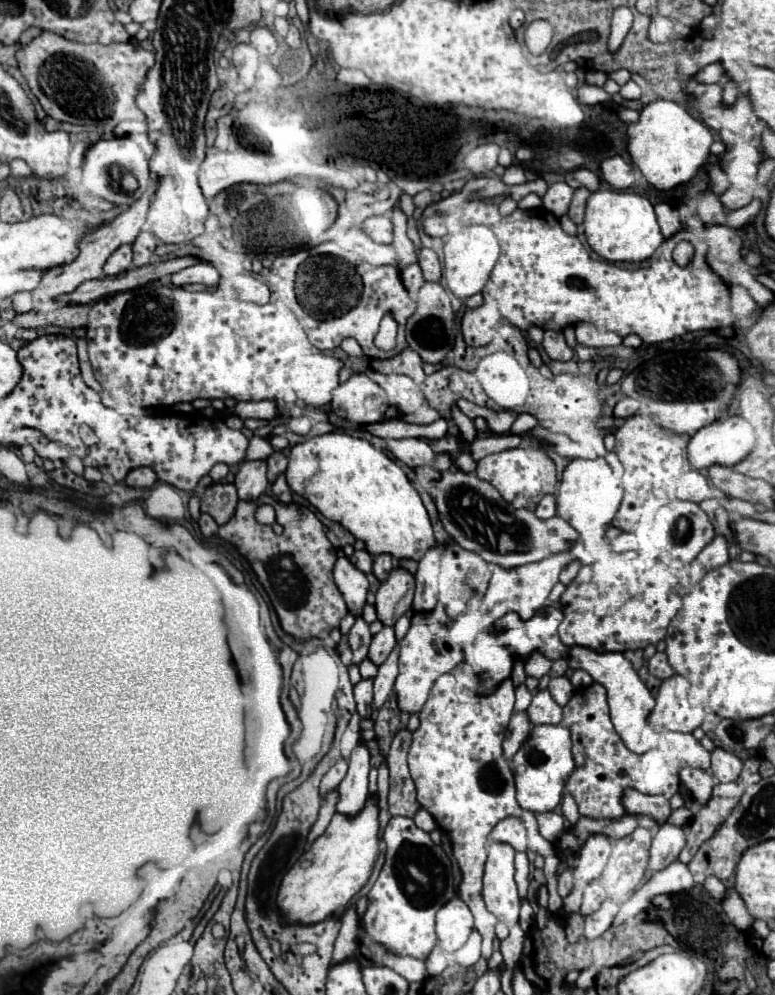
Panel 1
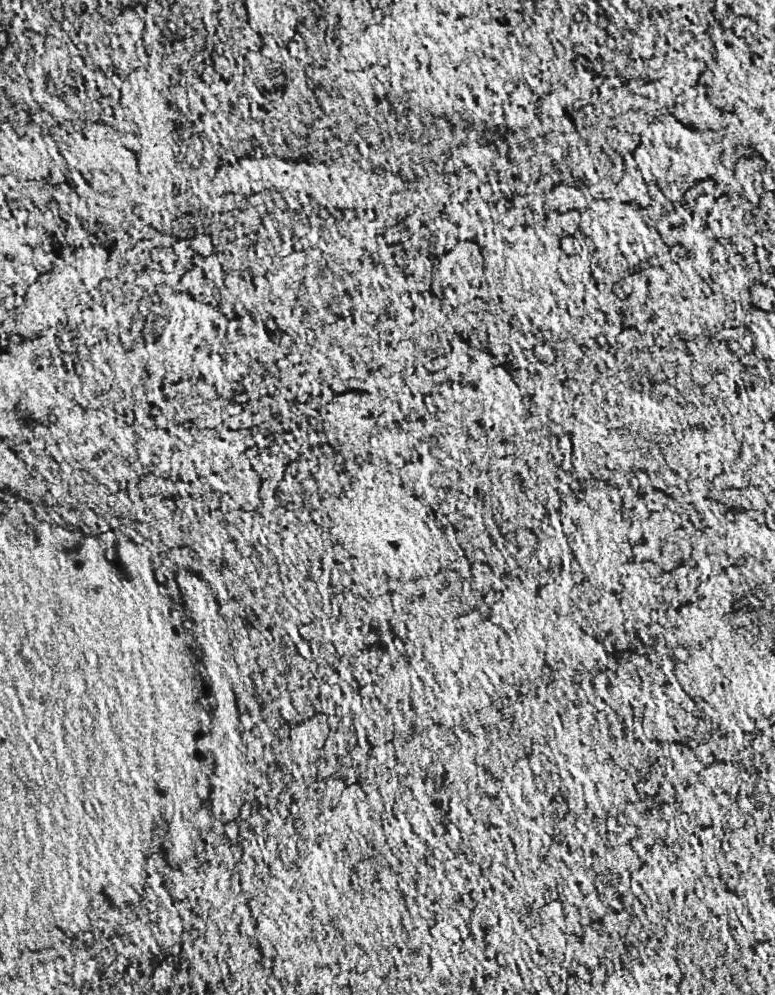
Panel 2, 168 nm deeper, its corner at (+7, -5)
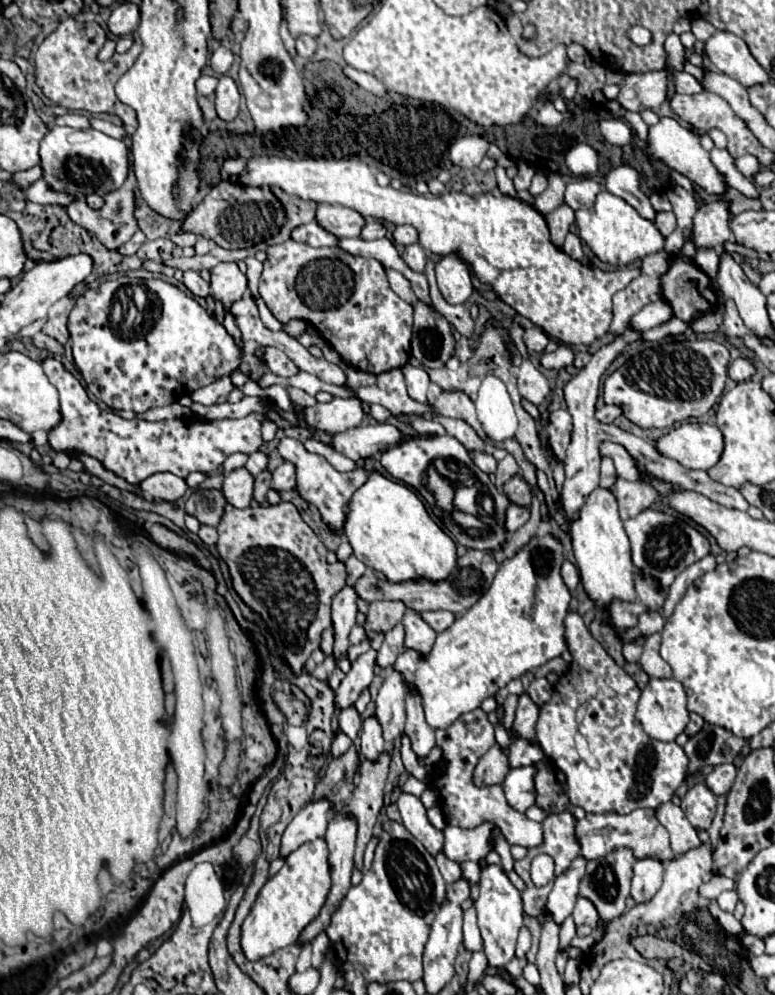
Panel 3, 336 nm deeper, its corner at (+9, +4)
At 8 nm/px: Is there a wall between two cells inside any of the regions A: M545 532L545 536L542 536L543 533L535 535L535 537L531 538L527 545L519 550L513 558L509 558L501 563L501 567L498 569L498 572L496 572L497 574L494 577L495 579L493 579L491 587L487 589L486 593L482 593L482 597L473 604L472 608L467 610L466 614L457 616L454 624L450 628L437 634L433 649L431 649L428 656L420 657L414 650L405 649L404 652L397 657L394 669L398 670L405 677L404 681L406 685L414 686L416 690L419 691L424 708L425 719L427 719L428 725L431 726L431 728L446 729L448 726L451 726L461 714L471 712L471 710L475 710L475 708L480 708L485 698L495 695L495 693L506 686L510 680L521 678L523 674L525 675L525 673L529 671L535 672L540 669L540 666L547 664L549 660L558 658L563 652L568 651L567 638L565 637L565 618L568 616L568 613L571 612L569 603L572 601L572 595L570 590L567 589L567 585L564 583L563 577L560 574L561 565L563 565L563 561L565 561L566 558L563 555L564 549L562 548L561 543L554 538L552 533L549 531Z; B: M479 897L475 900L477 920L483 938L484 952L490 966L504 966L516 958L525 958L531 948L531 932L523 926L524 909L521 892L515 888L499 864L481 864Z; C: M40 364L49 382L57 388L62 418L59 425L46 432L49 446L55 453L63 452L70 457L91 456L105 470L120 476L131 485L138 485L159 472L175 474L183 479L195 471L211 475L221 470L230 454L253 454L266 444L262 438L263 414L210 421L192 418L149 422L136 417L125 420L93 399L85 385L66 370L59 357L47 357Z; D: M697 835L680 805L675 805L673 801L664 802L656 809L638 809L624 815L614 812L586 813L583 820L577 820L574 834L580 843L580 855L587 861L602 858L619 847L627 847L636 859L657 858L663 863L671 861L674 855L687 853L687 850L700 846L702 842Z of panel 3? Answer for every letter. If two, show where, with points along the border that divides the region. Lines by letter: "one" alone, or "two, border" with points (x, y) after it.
A: one
B: two, border (523, 926), (518, 931), (514, 949), (515, 956)
C: one
D: two, border (655, 809), (654, 815), (656, 819), (669, 836), (669, 847), (673, 855)

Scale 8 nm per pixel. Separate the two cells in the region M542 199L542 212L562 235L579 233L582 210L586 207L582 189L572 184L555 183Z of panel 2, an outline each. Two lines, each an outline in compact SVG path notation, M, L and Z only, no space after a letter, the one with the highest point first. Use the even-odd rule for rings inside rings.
M555 183L542 199L542 212L553 224L565 211L569 211L569 209L584 210L586 207L583 190L572 184Z
M569 209L559 216L559 220L554 225L561 231L562 235L575 236L580 230L581 215L582 210Z

